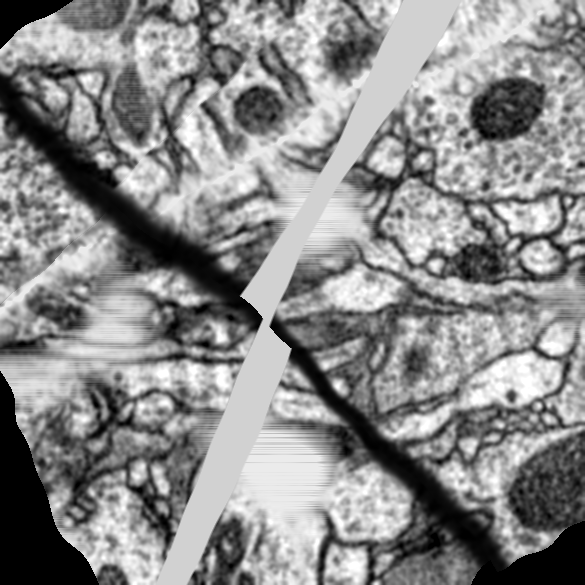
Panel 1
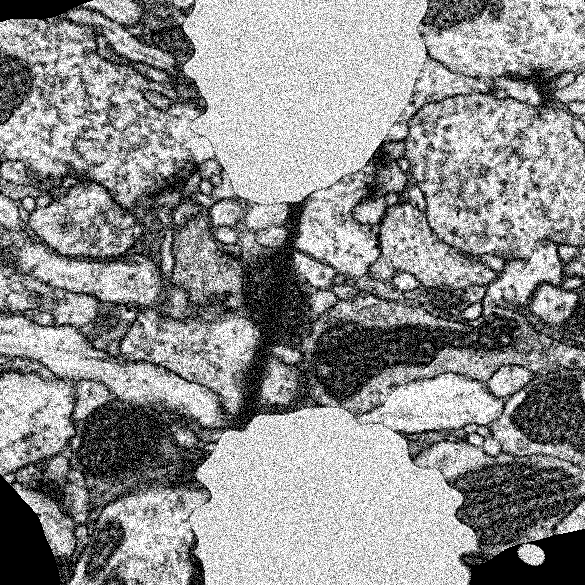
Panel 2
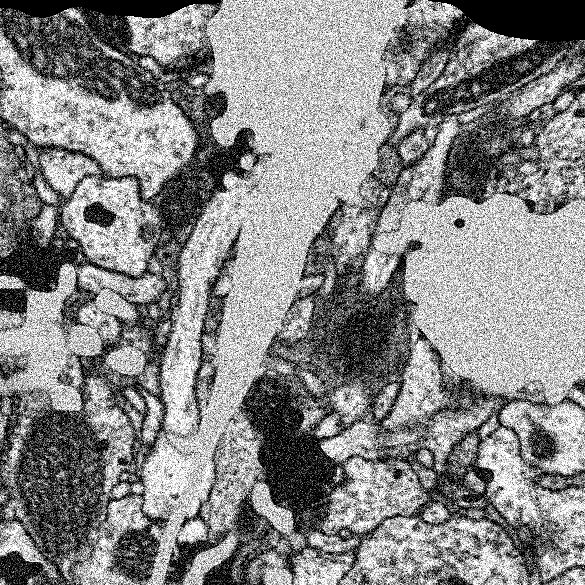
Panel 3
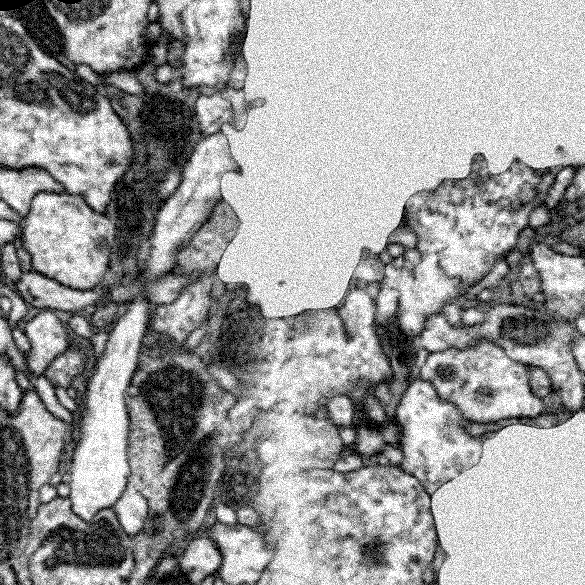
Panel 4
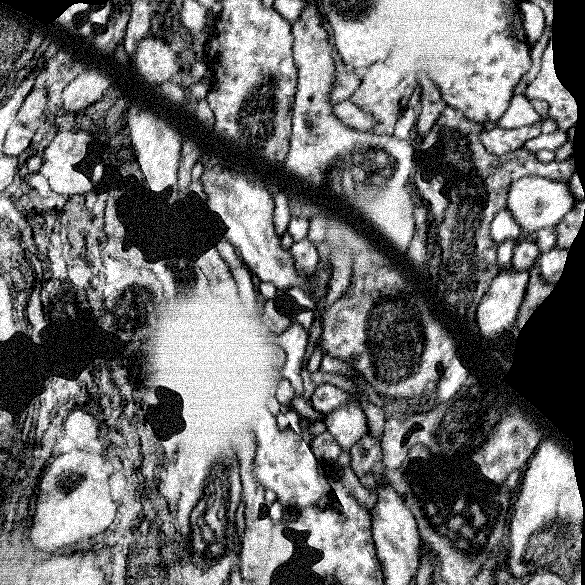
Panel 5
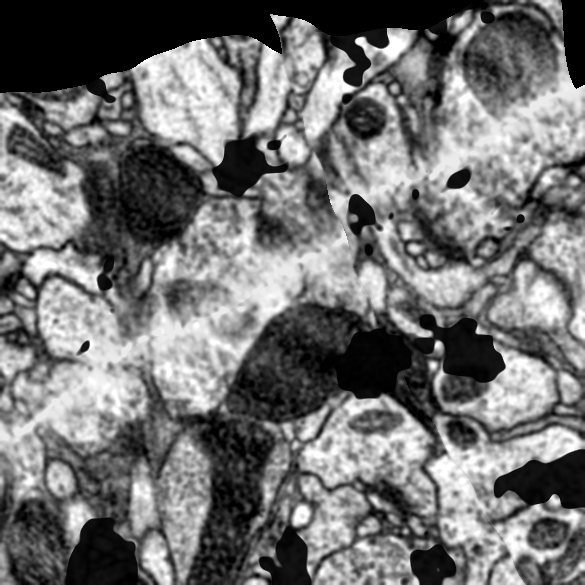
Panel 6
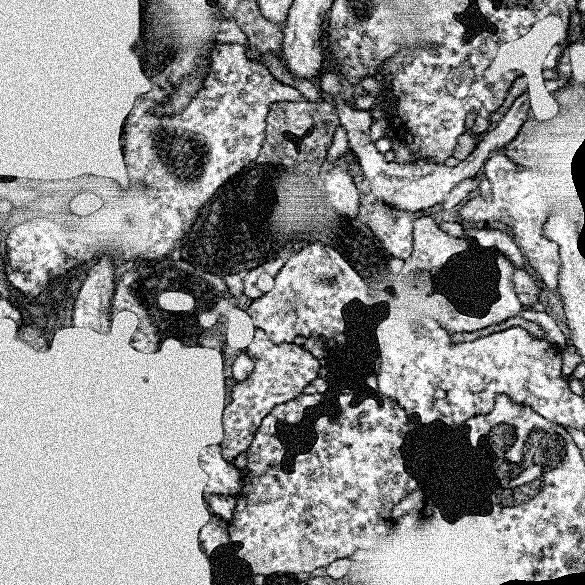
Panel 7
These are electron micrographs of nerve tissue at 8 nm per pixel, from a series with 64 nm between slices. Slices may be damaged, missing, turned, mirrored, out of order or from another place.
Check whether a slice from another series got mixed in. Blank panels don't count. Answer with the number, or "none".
5

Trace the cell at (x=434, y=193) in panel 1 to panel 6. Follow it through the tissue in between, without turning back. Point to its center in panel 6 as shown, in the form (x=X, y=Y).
(x=335, y=511)

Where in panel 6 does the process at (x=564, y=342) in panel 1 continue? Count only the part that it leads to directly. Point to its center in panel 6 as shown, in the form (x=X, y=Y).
(x=155, y=559)

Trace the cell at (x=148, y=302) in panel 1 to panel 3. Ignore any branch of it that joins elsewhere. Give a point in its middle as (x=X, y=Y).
(x=415, y=147)

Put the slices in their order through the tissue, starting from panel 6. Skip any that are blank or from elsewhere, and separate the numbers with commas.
6, 7, 2, 4, 3, 1

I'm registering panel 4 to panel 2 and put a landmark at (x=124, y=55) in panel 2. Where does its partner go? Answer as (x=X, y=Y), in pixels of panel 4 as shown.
(x=562, y=188)

